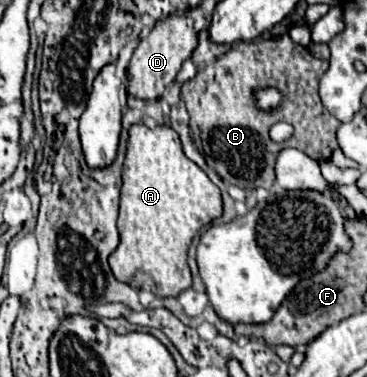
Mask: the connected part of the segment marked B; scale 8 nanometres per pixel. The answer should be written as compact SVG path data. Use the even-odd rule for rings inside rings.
M288 35L266 41L238 43L212 65L200 69L196 77L182 85L182 101L190 115L190 125L200 129L202 151L206 163L226 181L246 191L264 187L270 189L274 183L274 161L280 149L294 147L304 151L308 157L322 161L330 159L338 147L336 131L340 121L324 109L318 83L328 61L314 57L306 47L292 43ZM260 85L276 85L286 93L286 111L264 113L256 109L252 101L252 89ZM276 121L294 125L294 137L284 143L272 143L268 129ZM262 141L262 147L260 147Z

